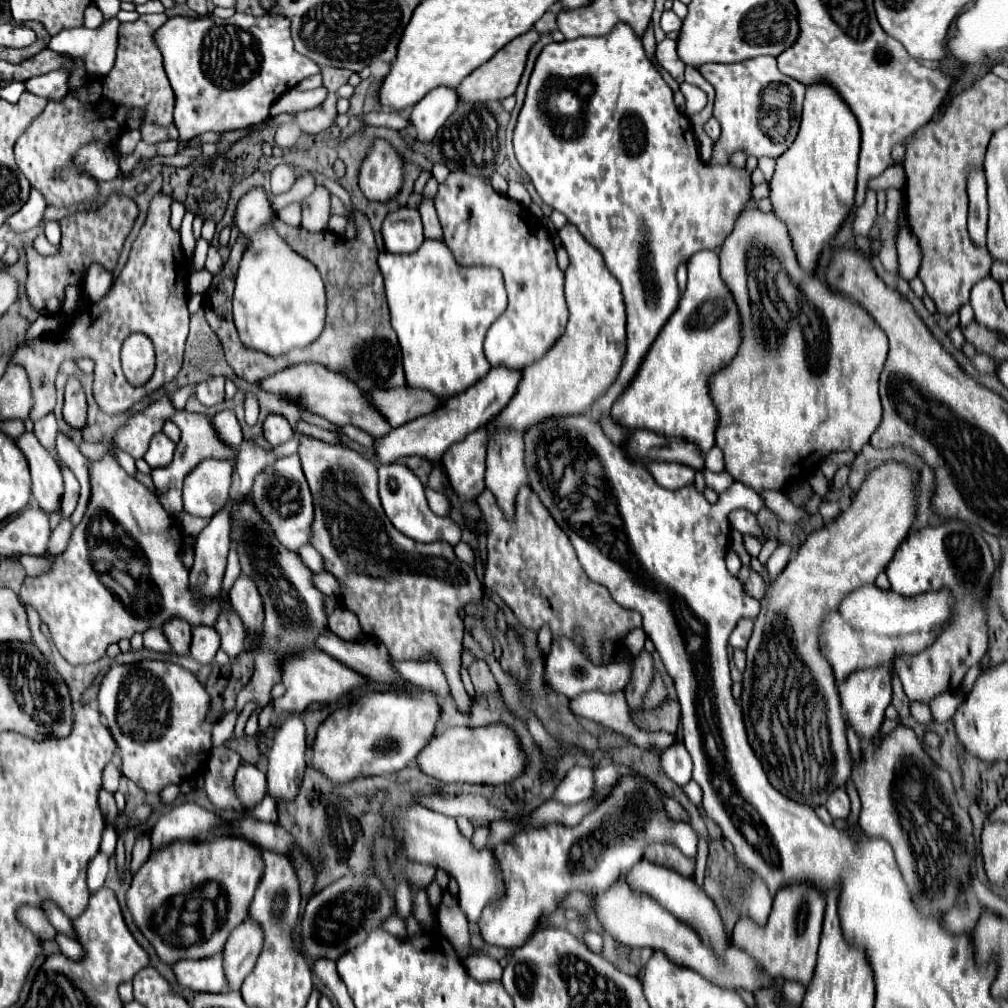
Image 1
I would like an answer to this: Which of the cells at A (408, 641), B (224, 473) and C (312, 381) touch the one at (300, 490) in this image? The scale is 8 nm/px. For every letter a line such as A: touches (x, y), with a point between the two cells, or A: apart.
A: touches (311, 496)
B: apart
C: apart

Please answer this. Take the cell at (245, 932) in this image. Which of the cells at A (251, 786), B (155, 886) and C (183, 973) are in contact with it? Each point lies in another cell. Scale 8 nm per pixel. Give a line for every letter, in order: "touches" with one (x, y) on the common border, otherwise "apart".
A: apart
B: touches (230, 934)
C: touches (224, 972)

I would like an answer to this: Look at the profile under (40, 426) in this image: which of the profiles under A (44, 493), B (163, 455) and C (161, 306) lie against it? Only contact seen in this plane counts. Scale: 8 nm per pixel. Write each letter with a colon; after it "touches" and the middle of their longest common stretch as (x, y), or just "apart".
A: touches (44, 446)
B: apart
C: touches (42, 417)

